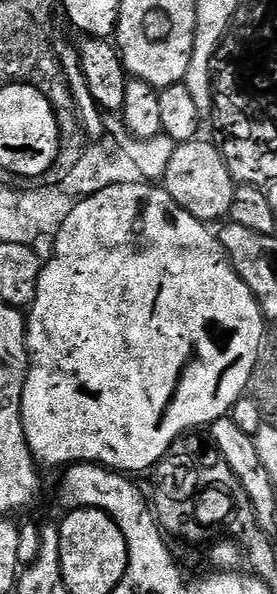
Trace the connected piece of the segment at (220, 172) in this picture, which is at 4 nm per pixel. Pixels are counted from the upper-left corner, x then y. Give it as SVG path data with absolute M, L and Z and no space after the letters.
M198 138L176 145L163 179L163 187L180 208L187 210L187 214L199 221L210 222L228 217L235 185L218 145L213 142L208 144L204 138Z

